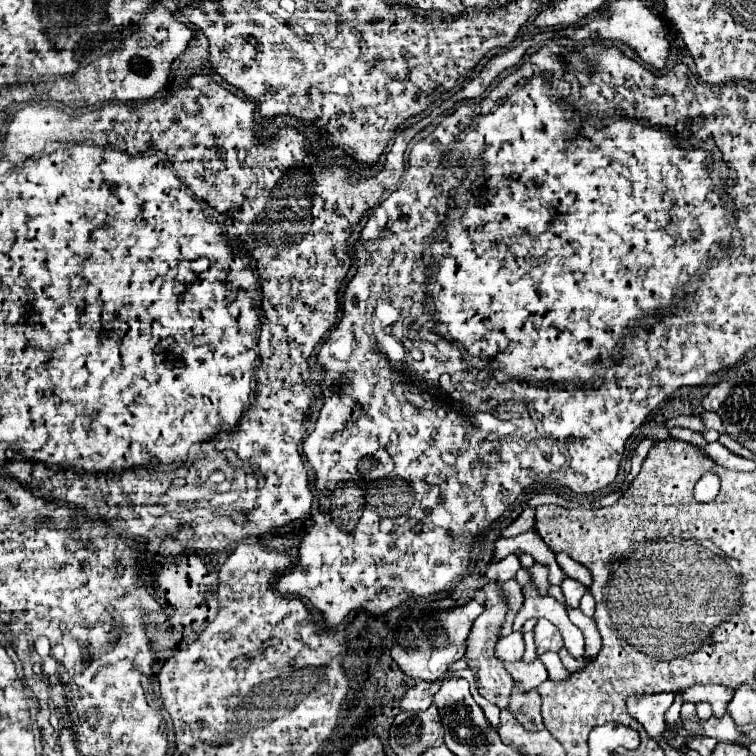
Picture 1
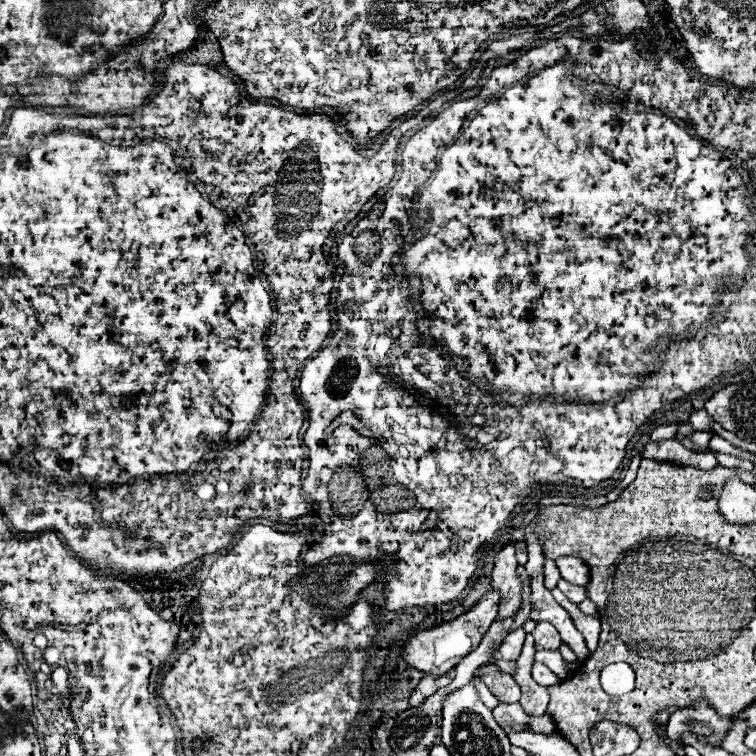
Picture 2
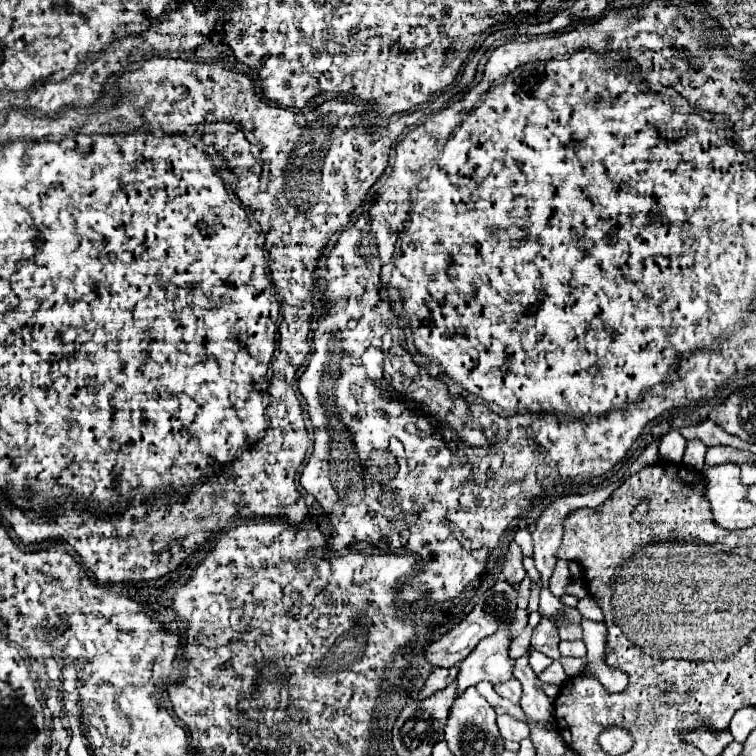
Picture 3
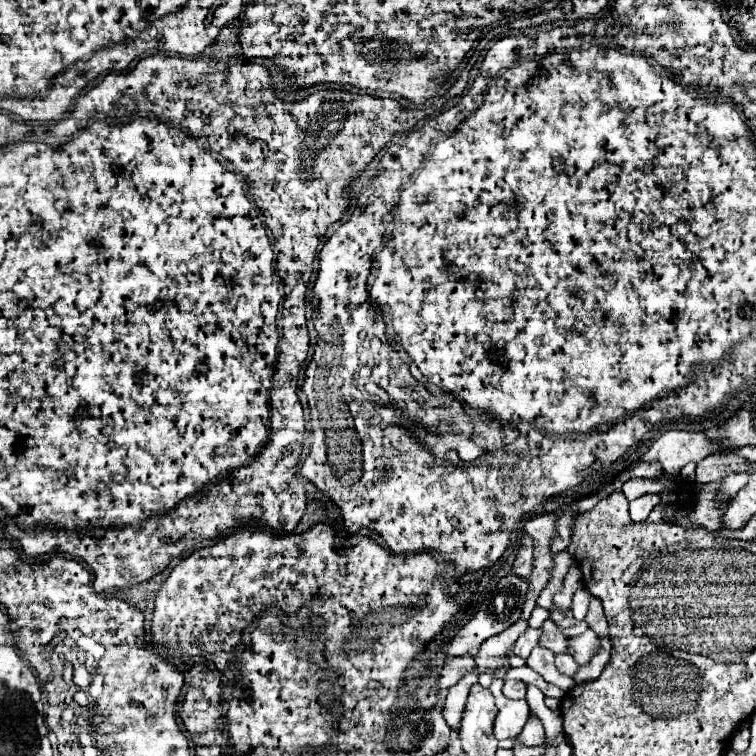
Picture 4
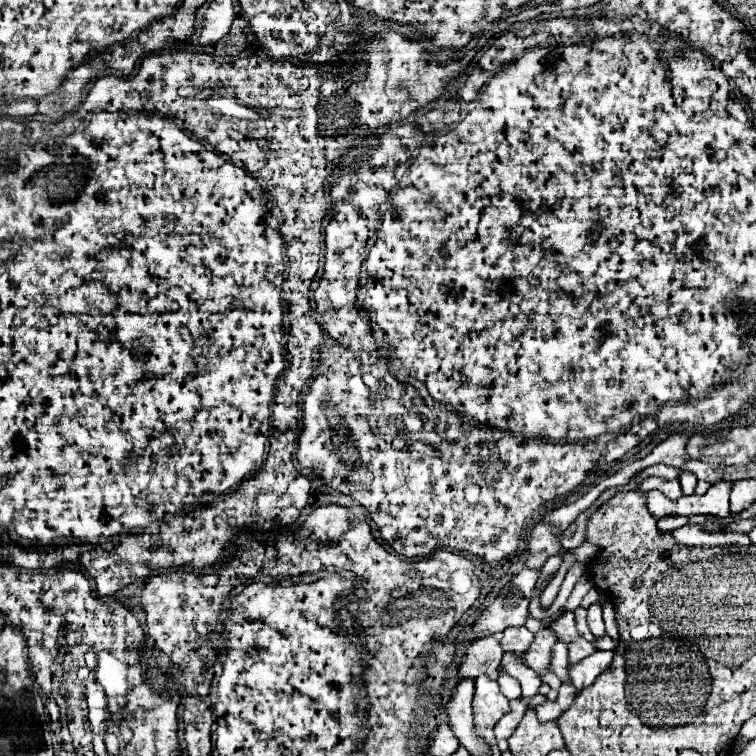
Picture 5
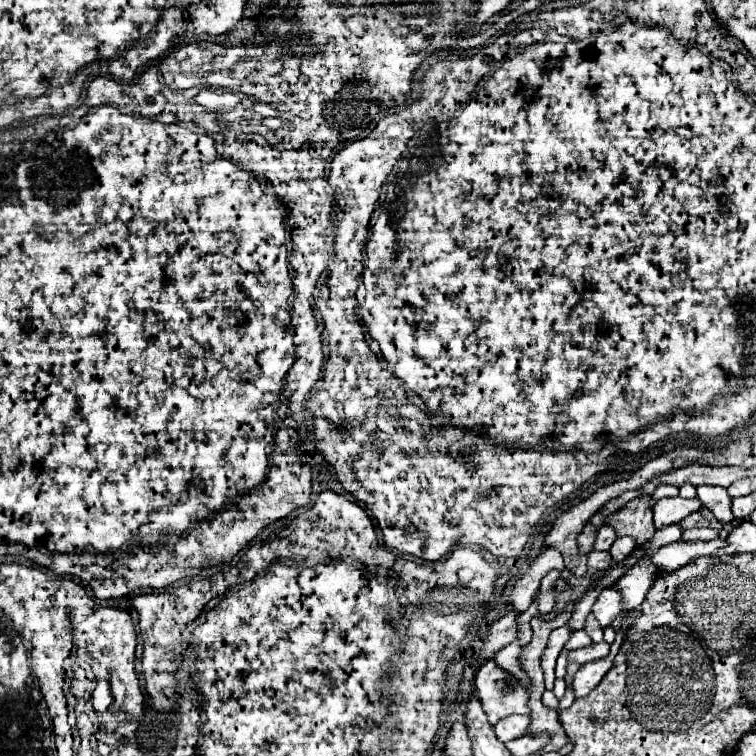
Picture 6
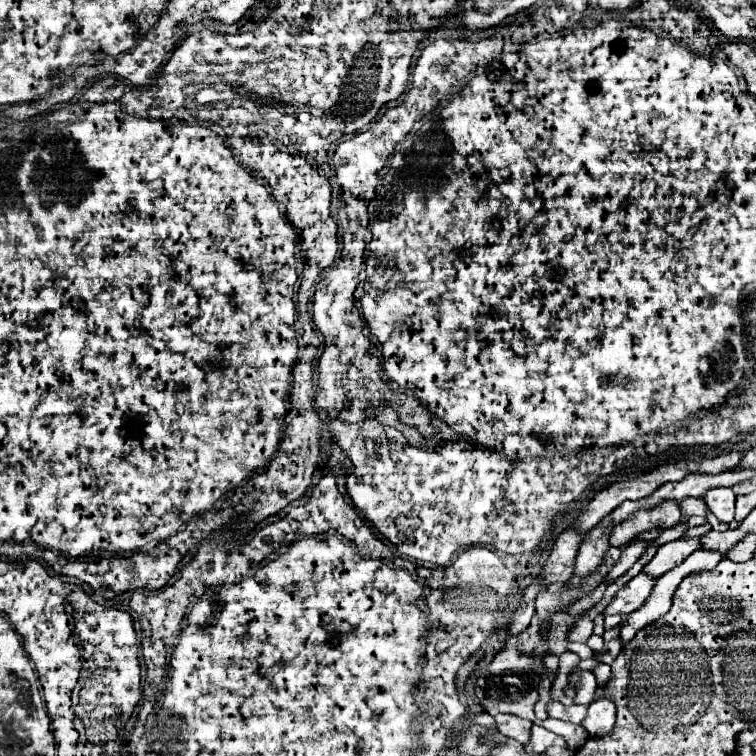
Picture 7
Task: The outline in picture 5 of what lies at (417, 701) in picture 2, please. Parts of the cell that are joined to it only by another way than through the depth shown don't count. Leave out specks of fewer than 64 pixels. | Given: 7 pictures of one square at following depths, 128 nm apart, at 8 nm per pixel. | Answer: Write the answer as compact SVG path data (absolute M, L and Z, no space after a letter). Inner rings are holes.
M486 636L472 642L466 648L466 654L460 662L458 678L464 680L464 678L476 678L480 674L486 674L490 680L498 680L502 654L504 654L502 644L494 636Z

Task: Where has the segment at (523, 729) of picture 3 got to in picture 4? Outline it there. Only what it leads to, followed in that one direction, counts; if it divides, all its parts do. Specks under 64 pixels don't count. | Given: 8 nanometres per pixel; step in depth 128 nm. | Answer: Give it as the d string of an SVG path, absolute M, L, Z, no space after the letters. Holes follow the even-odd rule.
M494 678L489 689L494 695L496 700L496 708L498 708L498 714L496 714L496 722L494 722L494 736L498 740L502 738L516 738L526 720L528 720L528 702L526 700L510 700L506 698L502 691L499 690L499 683L503 683L504 678Z

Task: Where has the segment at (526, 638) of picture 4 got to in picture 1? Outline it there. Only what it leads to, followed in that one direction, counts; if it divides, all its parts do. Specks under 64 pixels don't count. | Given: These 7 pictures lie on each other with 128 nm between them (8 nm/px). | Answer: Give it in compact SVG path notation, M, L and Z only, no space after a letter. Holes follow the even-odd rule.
M512 632L498 640L496 644L496 658L502 662L518 662L524 654L524 640L522 632Z

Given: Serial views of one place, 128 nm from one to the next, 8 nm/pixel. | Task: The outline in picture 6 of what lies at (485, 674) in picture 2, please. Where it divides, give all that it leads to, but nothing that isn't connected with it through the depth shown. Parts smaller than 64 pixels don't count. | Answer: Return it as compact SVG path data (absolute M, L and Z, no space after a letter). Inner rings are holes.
M514 640L514 642L508 644L506 648L502 648L502 650L496 654L494 660L498 660L500 668L504 668L508 674L512 672L514 678L528 689L531 686L530 680L524 670L518 666L518 654L520 654L520 650L522 650L522 646L518 644L518 640Z

